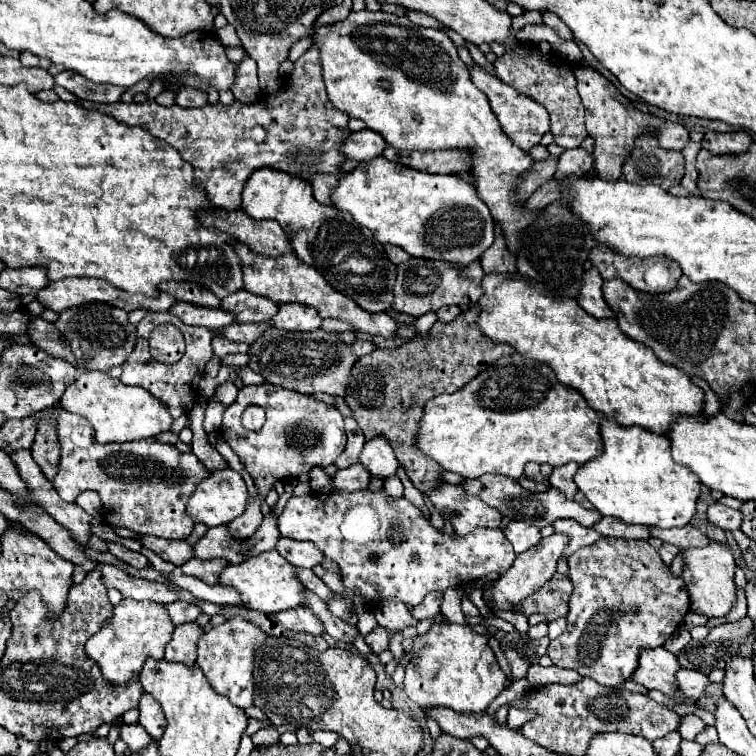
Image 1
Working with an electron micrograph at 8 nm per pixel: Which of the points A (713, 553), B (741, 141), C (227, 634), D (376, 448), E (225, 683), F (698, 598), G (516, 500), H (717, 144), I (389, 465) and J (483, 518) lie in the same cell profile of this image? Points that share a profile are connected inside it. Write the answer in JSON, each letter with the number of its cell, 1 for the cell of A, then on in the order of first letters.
{"A":1,"B":2,"C":3,"D":4,"E":3,"F":1,"G":5,"H":2,"I":4,"J":6}

